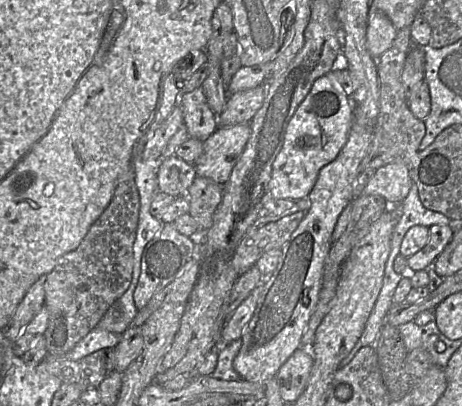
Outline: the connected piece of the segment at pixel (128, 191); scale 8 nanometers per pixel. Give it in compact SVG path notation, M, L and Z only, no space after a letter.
M131 165L131 169L120 178L109 205L90 227L80 245L61 257L54 269L46 275L45 306L49 312L49 322L44 335L49 354L62 356L70 352L98 325L108 309L129 288L133 273L133 244L136 239L139 211L140 196Z

